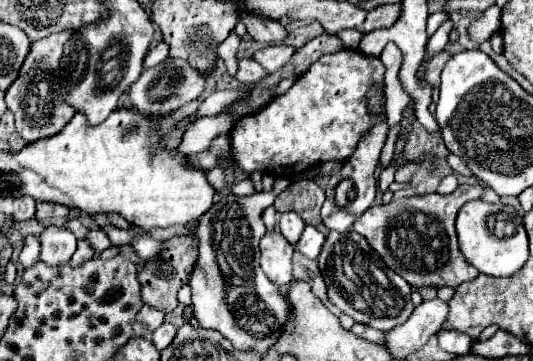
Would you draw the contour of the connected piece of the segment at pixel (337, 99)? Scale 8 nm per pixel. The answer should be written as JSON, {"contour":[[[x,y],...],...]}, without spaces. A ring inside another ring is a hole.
{"contour":[[[353,49],[323,55],[297,77],[287,93],[275,97],[257,113],[243,117],[231,129],[237,165],[247,173],[257,169],[275,177],[297,179],[325,161],[351,157],[359,139],[383,119],[367,107],[367,93],[375,85],[385,85],[385,65],[379,57],[367,57]]]}

